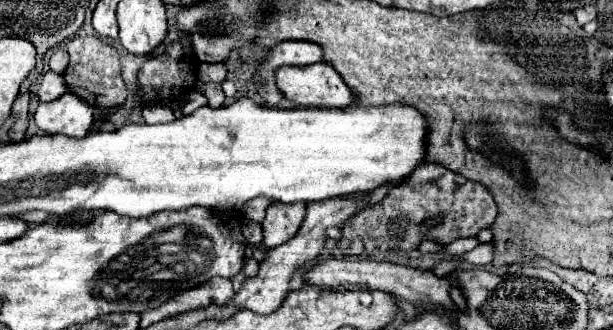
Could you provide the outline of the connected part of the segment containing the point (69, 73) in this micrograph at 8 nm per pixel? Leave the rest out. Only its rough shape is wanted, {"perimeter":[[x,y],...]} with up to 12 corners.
{"perimeter":[[69,40],[65,82],[91,106],[125,102],[117,50]]}

